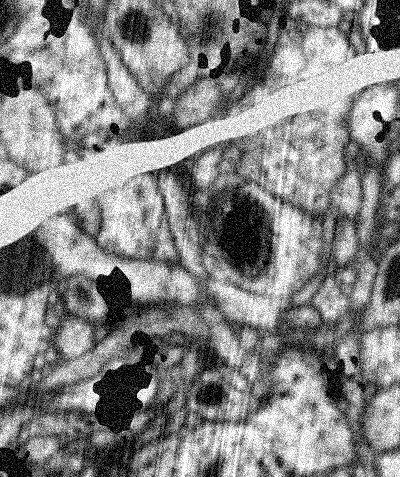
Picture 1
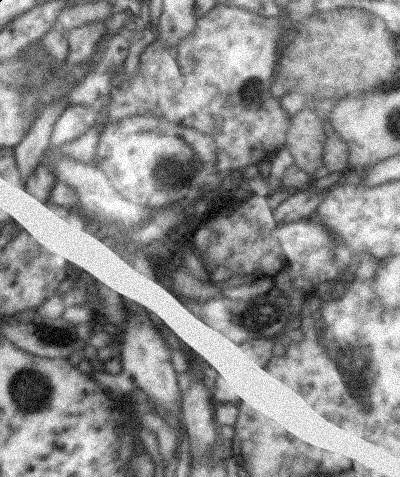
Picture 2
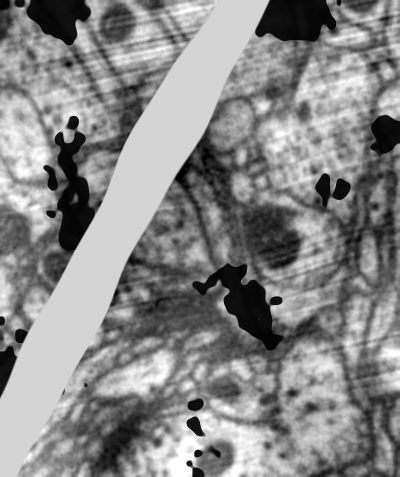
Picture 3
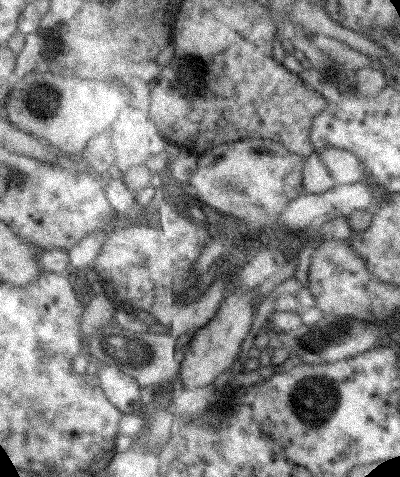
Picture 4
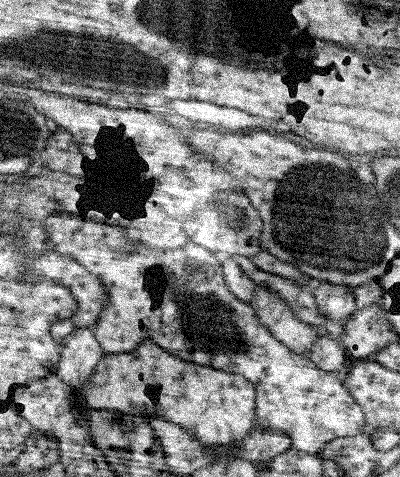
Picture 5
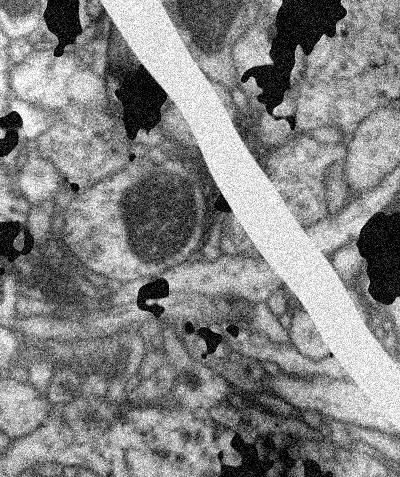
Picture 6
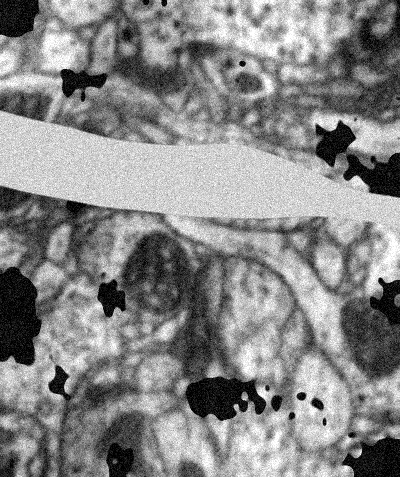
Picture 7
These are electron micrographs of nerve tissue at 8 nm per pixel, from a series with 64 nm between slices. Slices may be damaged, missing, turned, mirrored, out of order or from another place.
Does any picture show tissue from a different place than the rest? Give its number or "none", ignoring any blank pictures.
5

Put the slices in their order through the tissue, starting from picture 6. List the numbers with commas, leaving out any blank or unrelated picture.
6, 7, 1, 3, 2, 4

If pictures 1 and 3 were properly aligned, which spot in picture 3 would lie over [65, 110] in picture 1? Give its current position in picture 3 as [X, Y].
[55, 120]

